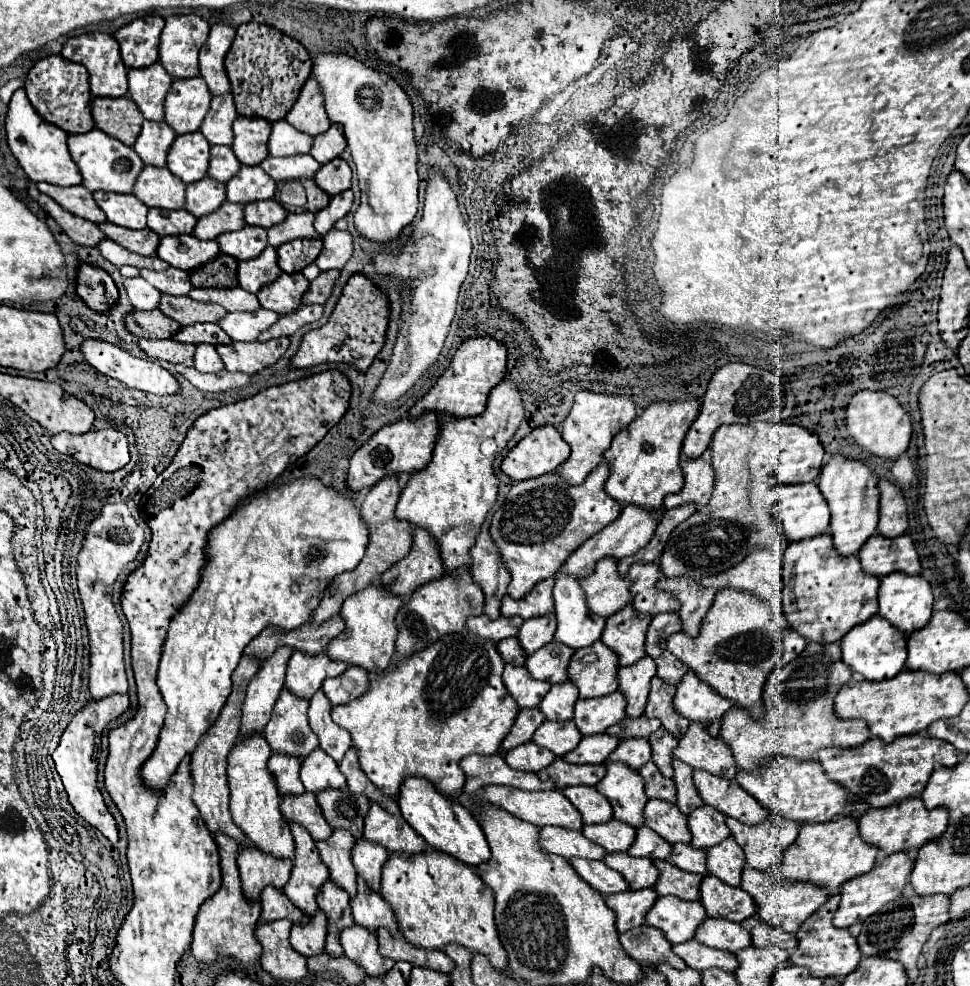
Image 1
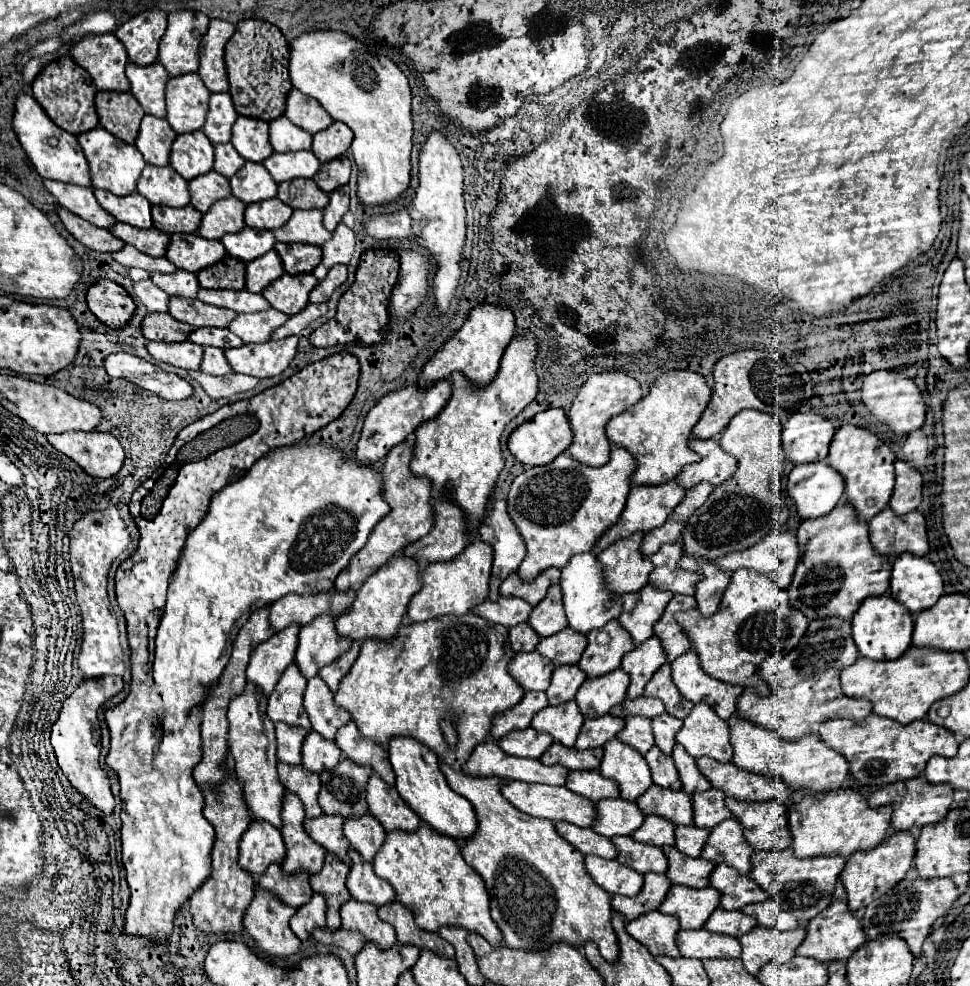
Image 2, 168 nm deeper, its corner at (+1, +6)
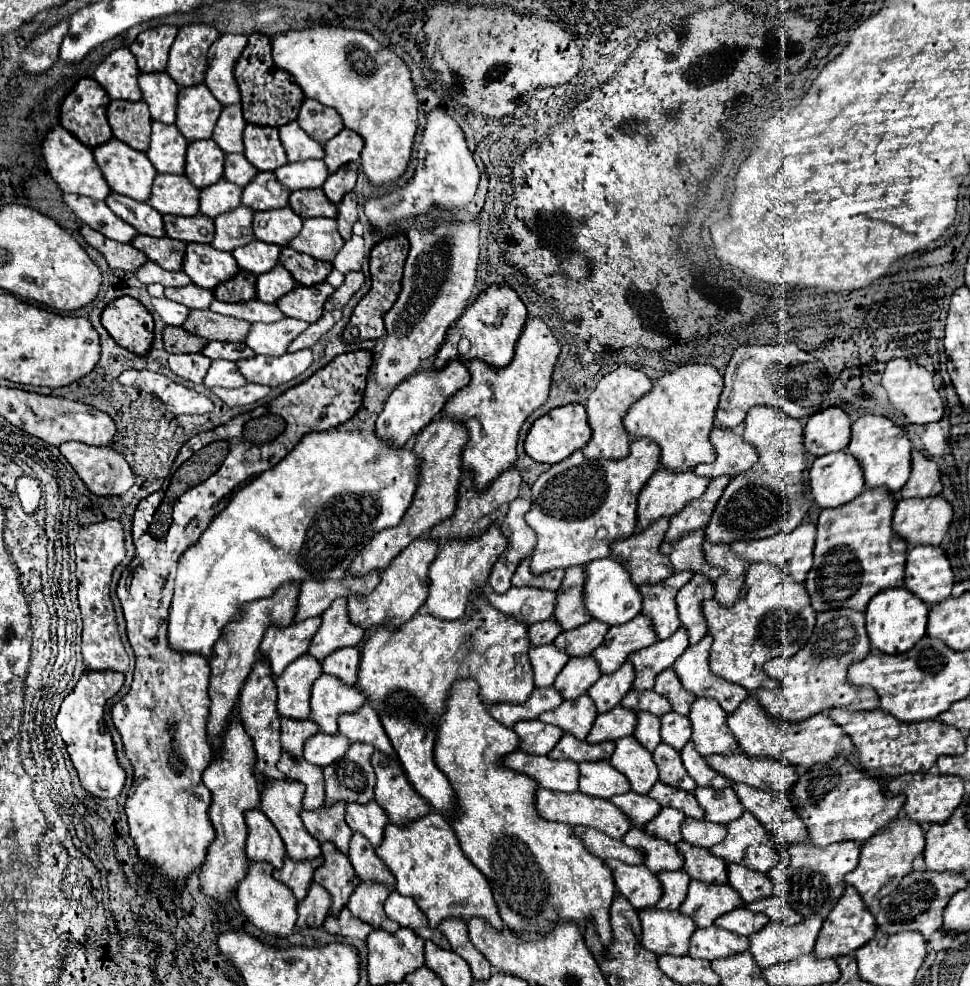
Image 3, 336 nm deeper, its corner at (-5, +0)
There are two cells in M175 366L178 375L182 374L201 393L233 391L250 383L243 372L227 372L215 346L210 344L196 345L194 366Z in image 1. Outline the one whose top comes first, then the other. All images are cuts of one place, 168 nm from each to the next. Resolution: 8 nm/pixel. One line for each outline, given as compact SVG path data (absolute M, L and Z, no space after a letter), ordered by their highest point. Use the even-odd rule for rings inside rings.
M197 344L195 352L194 368L199 372L214 374L225 370L225 364L216 351L215 346L210 344Z
M176 364L176 372L182 374L190 384L194 385L201 393L216 394L216 392L226 392L226 390L236 390L245 387L250 383L250 378L243 372L221 372L207 374L199 372L194 366Z

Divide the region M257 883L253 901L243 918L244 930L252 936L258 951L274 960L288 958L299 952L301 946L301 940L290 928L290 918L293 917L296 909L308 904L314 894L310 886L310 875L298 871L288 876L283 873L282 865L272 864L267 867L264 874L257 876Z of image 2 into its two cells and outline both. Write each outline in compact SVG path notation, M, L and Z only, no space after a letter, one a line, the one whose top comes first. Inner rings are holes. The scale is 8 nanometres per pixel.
M278 864L269 865L264 874L257 876L257 883L260 890L269 891L293 909L300 909L308 904L314 894L307 872L298 871L288 876L283 873L282 865Z
M256 887L253 901L245 911L243 918L244 930L252 936L258 951L270 956L272 959L288 958L299 952L301 940L295 936L290 928L290 918L295 914L296 909L286 906L284 902L274 897L269 891L260 890Z

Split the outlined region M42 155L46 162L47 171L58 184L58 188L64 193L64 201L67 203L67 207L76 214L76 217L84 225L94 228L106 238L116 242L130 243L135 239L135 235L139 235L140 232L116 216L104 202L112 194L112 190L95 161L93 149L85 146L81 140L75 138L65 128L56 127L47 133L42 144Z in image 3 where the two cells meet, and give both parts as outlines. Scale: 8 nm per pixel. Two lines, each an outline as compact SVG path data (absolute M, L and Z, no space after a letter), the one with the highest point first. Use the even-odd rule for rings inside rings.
M56 127L47 133L42 144L42 155L46 162L47 171L63 193L79 194L101 201L105 201L112 194L107 179L95 161L93 149L85 146L81 140L75 138L65 128Z
M64 193L64 201L84 225L101 232L106 238L130 243L140 233L116 216L104 201L73 193Z

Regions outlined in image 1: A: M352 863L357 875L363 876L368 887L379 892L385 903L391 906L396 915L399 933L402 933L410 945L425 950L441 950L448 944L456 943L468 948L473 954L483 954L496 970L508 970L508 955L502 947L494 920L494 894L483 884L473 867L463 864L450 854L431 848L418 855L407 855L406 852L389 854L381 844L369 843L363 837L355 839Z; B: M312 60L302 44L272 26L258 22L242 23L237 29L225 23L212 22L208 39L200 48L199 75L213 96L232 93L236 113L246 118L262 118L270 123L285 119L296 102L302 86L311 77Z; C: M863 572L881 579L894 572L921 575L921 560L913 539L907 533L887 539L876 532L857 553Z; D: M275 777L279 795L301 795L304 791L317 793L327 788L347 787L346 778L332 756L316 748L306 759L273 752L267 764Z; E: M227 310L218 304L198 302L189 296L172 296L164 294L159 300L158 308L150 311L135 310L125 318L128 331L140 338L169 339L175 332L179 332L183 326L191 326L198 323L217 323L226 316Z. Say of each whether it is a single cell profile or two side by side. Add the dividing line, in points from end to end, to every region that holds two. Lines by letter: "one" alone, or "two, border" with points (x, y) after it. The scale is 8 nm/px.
A: two, border (390, 854), (381, 868), (379, 891)
B: two, border (236, 29), (231, 46), (224, 56), (224, 66), (231, 92)
C: one
D: two, border (303, 759), (300, 764), (299, 778), (305, 790)
E: two, border (157, 308), (171, 319), (174, 319), (182, 327)

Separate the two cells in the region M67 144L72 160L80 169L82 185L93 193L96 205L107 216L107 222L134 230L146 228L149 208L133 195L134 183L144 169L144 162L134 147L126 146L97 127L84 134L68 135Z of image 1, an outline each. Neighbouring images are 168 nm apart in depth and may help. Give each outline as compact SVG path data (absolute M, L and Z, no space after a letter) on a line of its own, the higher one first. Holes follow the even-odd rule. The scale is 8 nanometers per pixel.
M97 127L84 134L68 135L67 144L72 160L80 169L82 185L88 191L91 193L98 191L116 194L133 193L134 183L144 169L144 162L136 154L134 147L126 146Z
M98 191L93 192L93 198L96 205L103 210L103 215L107 216L107 222L134 230L147 227L149 208L133 193L116 194Z

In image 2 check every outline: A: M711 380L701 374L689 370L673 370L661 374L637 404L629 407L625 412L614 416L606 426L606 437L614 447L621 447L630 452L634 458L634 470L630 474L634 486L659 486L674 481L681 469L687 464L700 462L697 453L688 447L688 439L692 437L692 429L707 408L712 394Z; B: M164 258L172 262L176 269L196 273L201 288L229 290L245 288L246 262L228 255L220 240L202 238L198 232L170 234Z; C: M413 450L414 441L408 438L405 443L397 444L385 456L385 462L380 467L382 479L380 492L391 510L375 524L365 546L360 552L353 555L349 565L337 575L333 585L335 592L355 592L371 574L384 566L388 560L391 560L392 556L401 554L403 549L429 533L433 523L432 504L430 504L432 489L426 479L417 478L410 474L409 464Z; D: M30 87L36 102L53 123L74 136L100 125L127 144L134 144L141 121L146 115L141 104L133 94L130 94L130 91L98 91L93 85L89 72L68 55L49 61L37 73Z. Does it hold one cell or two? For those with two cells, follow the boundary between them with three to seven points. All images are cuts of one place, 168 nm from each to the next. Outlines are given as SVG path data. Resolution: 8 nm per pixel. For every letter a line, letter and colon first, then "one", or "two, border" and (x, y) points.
A: one
B: two, border (227, 255), (225, 254), (216, 262), (206, 265), (195, 272)
C: one
D: two, border (97, 90), (94, 93), (93, 102), (99, 124)

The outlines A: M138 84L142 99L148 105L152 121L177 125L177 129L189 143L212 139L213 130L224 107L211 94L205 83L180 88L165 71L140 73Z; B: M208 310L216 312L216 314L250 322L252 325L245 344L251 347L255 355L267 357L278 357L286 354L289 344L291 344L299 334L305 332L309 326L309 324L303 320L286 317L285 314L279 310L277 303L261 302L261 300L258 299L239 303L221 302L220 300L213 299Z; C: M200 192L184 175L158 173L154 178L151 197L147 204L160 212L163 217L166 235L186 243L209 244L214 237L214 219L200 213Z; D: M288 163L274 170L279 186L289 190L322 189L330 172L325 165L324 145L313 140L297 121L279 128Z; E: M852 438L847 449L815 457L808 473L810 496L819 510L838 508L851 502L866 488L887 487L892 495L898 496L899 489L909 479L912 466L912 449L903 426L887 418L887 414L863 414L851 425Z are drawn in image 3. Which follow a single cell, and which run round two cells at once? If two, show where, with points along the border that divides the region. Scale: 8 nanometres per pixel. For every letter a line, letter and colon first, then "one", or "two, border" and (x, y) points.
A: two, border (180, 88), (177, 93), (175, 123)
B: two, border (286, 317), (277, 321), (258, 321), (252, 324)
C: two, border (199, 213), (190, 216), (168, 213), (162, 215)
D: two, border (321, 159), (310, 158), (288, 162)
E: two, border (845, 450), (848, 450), (858, 459), (866, 487)

